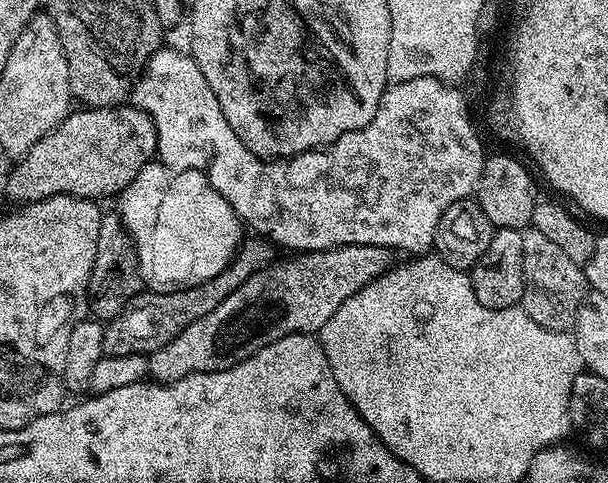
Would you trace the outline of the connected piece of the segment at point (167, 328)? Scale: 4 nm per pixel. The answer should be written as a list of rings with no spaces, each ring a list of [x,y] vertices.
[[[262,237],[244,238],[236,256],[231,263],[217,277],[205,281],[196,287],[186,287],[173,293],[157,293],[156,291],[144,290],[117,317],[106,320],[103,329],[103,353],[113,357],[129,357],[130,355],[150,356],[151,352],[161,349],[161,345],[169,345],[181,329],[189,329],[193,321],[205,317],[205,313],[213,313],[237,285],[241,285],[253,273],[271,266],[276,262],[276,248],[270,239]]]

